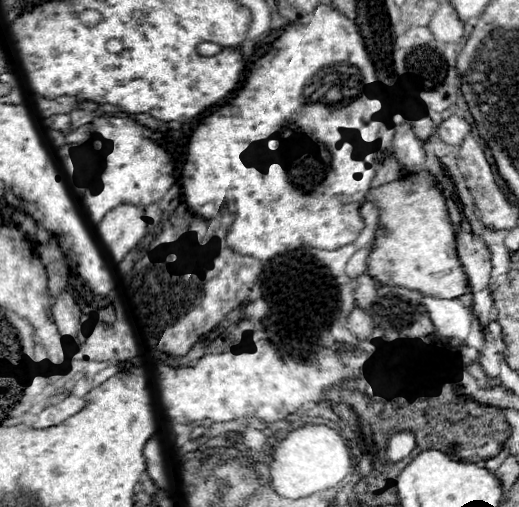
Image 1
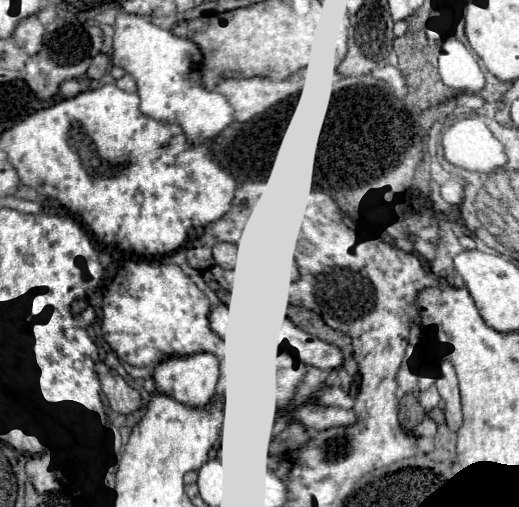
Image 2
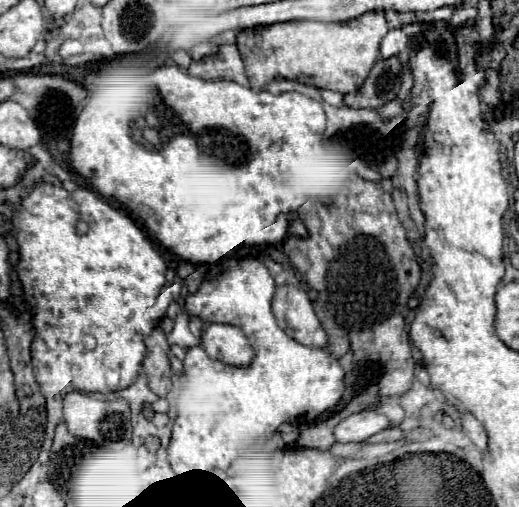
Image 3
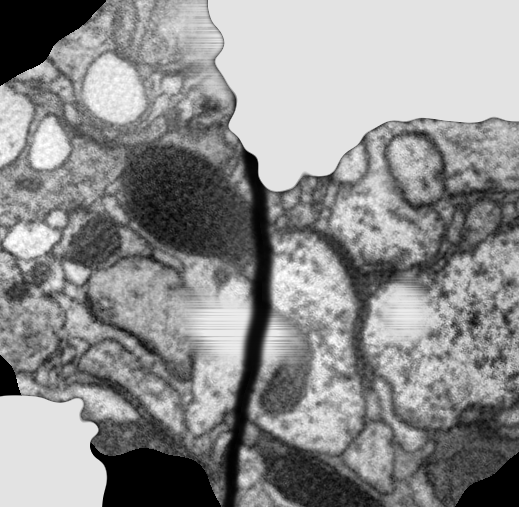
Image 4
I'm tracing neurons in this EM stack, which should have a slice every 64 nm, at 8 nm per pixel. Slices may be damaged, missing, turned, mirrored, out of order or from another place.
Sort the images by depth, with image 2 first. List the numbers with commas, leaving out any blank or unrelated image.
2, 4, 1, 3

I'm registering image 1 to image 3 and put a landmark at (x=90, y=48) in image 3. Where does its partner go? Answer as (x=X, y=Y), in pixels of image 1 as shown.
(x=398, y=17)

